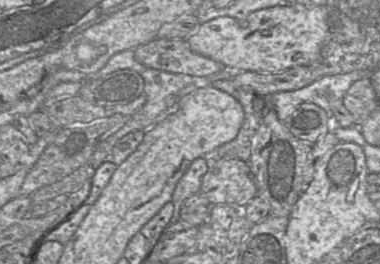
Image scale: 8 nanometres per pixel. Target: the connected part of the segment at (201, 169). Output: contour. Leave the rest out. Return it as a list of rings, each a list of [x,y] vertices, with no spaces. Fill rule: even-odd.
[[[197,158],[187,168],[179,179],[172,194],[171,203],[174,210],[169,225],[180,220],[180,208],[182,203],[190,196],[200,192],[201,179],[208,171],[205,159]]]

